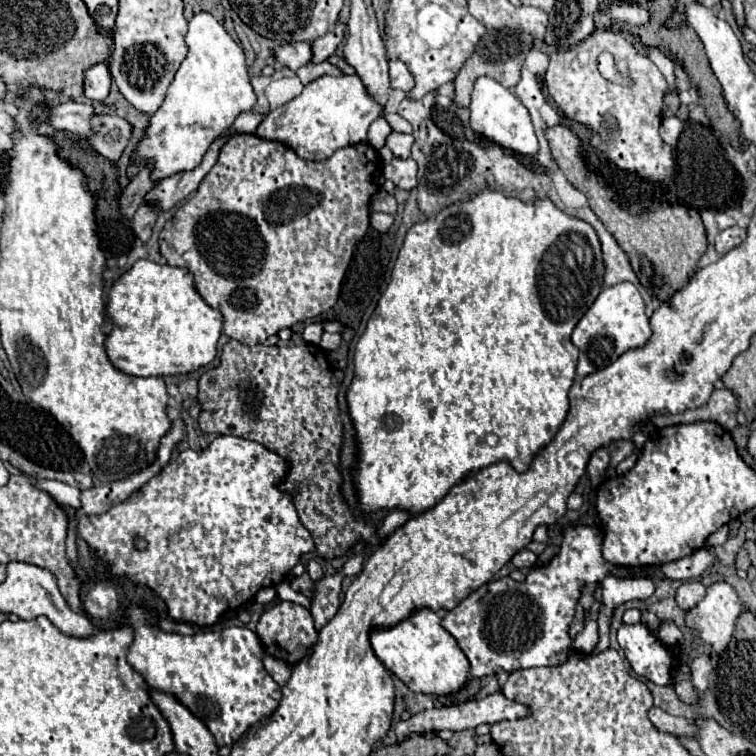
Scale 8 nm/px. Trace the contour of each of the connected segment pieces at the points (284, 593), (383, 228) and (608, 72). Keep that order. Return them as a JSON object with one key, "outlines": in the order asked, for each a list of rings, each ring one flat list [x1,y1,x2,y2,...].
{"outlines":[[[283,581,281,585,277,585,277,597,279,597,279,601,291,601,291,603,299,603,303,607,309,607,309,603,311,603,309,597,291,589,289,581]],[[379,213,379,215,371,215,371,227,377,229,379,233,387,233,393,225,393,215,385,215,385,213]],[[611,53,599,55,599,73,611,83,623,83,623,85,631,83,631,79,623,79,623,75,619,75,619,69,615,67,615,59]]]}

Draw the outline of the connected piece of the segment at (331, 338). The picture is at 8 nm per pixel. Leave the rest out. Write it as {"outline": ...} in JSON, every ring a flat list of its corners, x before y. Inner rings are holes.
{"outline":[[323,333,323,339,319,345,327,351,335,351,341,345,341,335,339,333]]}

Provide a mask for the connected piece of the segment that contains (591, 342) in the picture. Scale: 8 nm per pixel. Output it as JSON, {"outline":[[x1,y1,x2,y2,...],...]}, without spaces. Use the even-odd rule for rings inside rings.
{"outline":[[619,283,613,287,605,287,595,303,587,309,581,321,575,325,573,343,579,347,579,363,577,375,585,377,593,371,599,371,611,365,617,357,621,357,629,349,639,349,651,339,649,319,645,315,645,303,641,293,633,283]]}

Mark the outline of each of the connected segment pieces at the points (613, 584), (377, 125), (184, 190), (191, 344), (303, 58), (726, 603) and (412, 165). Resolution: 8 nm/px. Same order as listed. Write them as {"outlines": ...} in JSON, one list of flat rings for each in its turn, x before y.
{"outlines":[[[607,575,601,581,601,609,599,609,599,643,595,645,593,653,599,653,609,647,609,627,611,627,611,617,615,607,627,603,627,601,645,601,655,593,655,583,649,577,615,577]],[[379,117,377,121,373,121,371,123,371,127,369,127,369,137,367,137,367,143,371,145,371,147,375,147,375,149,381,149,383,145,385,145,385,139,391,135,391,125,387,123,387,119,385,117]],[[231,129,231,131,223,133,221,137,217,137,217,139,211,143,211,147,209,147,209,151,205,153,205,157,203,157,203,161,201,161,199,167,195,167,193,171,181,171,179,175,171,175,171,177,167,177,167,179,161,179,161,181,147,193,145,201,147,201,147,203,155,203,161,211,167,211,167,209,175,207,175,205,177,205,181,199,185,199,187,195,191,195,193,191,197,191,197,187,199,187,199,183,203,181,203,177,205,177,205,175,211,171,211,167,215,165,215,159,219,157,221,147,223,147,231,137,235,137,235,135,239,135,239,131]],[[139,259,113,283,107,299,107,315,113,321,113,329,107,335,105,349,111,363,123,373,137,377,189,375,209,365,217,357,217,341,223,331,223,315,203,301,203,297,195,289,195,279,187,269]],[[287,43,275,49,275,57,293,71,307,65,311,61,311,55,313,55,311,43]],[[721,581,707,587,703,601,687,615,687,625,693,627,715,653,721,653,735,631,735,621,741,611,743,605,737,591]],[[393,157,393,161,383,167,383,173,385,173,385,179,391,179,399,189,417,187,417,163,413,159]]]}

